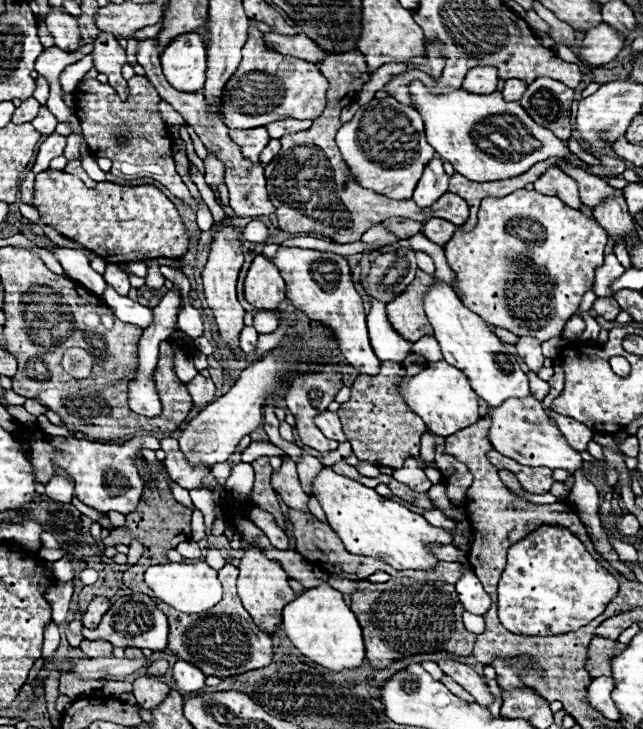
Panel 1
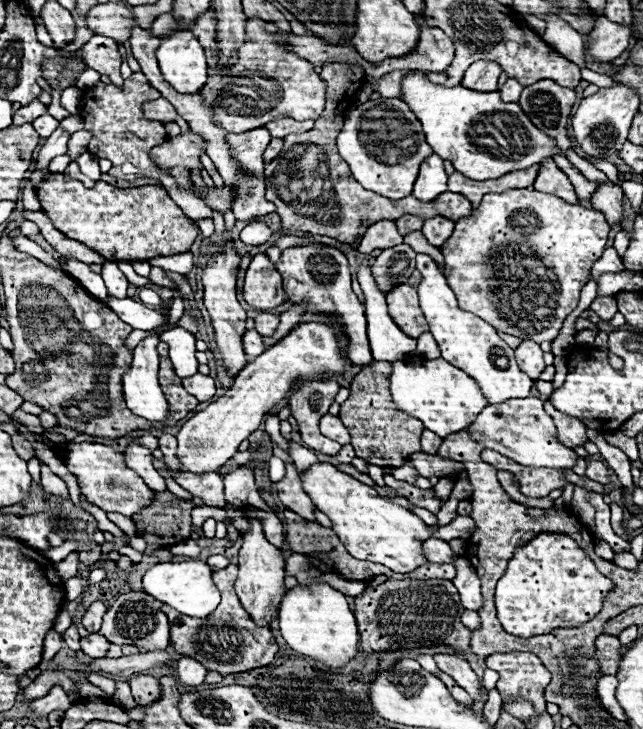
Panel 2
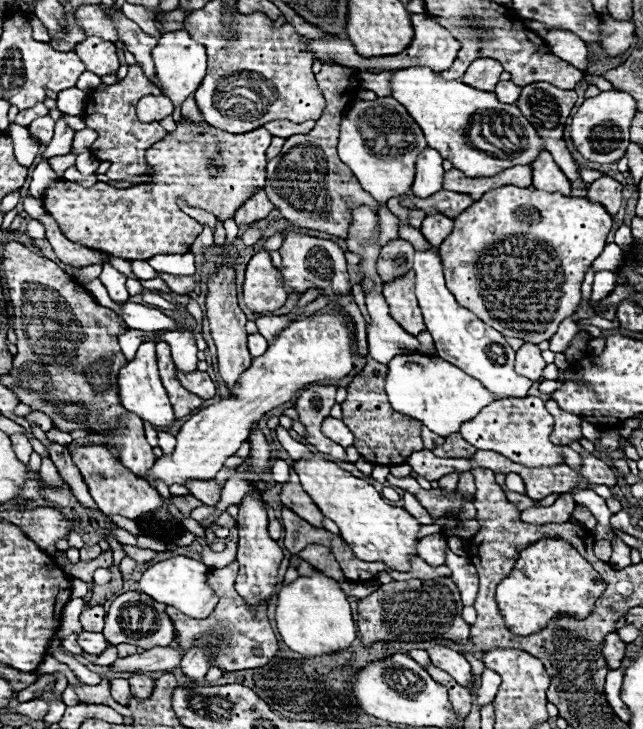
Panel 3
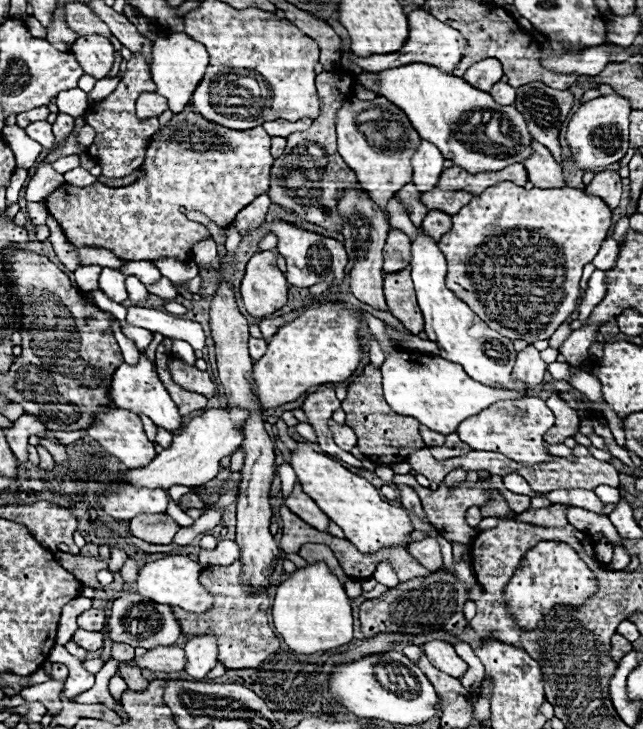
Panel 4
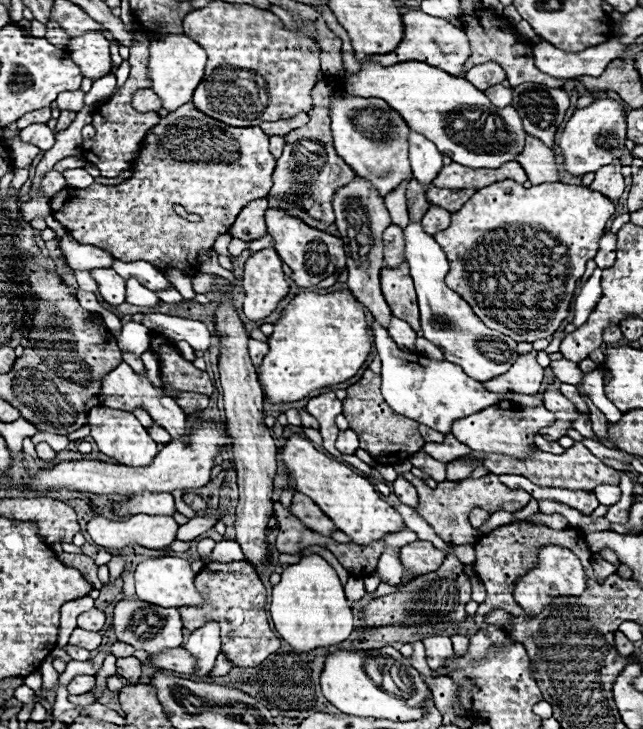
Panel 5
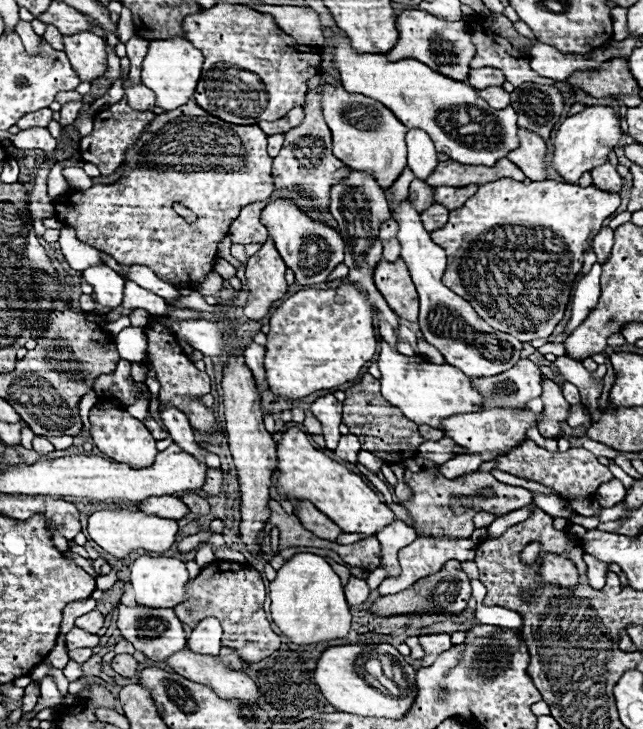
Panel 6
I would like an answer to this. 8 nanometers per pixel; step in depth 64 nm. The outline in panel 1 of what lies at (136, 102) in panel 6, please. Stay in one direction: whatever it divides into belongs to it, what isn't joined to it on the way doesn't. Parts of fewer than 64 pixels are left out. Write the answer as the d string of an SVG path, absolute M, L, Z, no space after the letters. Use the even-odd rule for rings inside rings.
M160 102L160 104L158 104L158 110L160 110L162 120L164 120L168 126L174 126L174 128L182 128L182 126L184 126L184 118L182 118L168 102Z

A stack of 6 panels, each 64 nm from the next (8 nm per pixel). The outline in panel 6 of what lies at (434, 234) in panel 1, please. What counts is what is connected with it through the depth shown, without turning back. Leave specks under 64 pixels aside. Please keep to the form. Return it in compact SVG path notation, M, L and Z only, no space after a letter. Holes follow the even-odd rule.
M432 204L428 210L422 212L422 222L424 222L424 228L426 228L428 232L438 230L438 228L446 226L446 222L448 222L448 210L446 210L444 206Z

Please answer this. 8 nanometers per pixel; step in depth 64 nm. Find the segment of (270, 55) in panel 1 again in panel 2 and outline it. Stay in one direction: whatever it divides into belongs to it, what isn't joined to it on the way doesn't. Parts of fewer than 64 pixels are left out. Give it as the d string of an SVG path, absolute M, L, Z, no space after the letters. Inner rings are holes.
M210 8L206 14L202 14L196 20L190 32L194 32L194 36L200 40L200 44L206 50L208 82L200 94L204 102L212 106L218 126L226 128L228 132L240 134L242 130L254 130L258 126L264 126L280 118L294 118L300 122L320 118L324 110L326 82L320 78L320 74L314 72L314 66L308 60L302 60L296 54L286 52L286 46L280 46L274 40L276 36L286 38L288 34L282 32L268 34L264 30L262 20L250 18L246 22L246 42L240 46L238 64L228 68L228 76L218 76L214 74L214 66L217 66L219 60L217 42L214 40L216 36L214 22L216 22L214 10Z

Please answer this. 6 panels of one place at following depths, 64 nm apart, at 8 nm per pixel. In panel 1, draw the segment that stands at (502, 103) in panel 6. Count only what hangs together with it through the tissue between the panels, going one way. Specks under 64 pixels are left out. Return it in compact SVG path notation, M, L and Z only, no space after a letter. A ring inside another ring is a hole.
M508 80L506 86L504 86L504 90L502 90L506 102L518 102L522 98L522 94L526 92L526 86L528 84L522 82L522 80Z

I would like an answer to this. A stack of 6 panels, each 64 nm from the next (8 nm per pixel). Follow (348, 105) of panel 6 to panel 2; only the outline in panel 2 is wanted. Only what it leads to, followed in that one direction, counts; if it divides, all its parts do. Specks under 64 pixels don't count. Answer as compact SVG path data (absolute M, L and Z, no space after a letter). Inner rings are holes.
M378 98L360 104L346 120L338 134L338 152L348 162L352 176L380 196L400 200L410 196L418 178L420 164L434 154L426 144L422 124L416 114L398 98ZM384 220L384 222L376 222L374 226L370 226L366 230L366 234L360 240L360 248L358 252L362 254L370 254L372 250L384 250L390 246L396 246L403 243L403 237L396 232L396 226L392 220Z

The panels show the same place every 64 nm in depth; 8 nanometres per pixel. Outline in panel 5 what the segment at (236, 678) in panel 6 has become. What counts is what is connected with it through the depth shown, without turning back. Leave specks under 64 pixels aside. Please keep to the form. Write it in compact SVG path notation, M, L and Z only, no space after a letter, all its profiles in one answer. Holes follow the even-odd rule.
M184 648L164 650L160 654L150 656L148 660L158 670L172 670L180 674L194 674L194 664L196 664L196 660Z

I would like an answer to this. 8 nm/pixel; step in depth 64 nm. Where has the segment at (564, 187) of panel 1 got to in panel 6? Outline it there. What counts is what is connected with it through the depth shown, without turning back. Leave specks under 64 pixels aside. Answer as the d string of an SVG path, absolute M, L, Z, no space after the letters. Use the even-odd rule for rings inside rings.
M518 130L520 148L514 150L508 160L512 160L528 180L542 182L548 178L548 162L546 162L546 142L538 138L538 134L528 130Z

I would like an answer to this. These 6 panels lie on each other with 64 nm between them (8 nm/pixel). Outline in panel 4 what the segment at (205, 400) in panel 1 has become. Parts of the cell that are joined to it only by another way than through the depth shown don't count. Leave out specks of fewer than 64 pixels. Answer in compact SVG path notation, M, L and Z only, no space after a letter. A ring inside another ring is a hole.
M176 358L170 360L170 374L172 374L174 382L184 386L184 390L198 392L206 398L212 398L216 394L216 384L210 380L208 372L202 372L194 366L188 366Z

